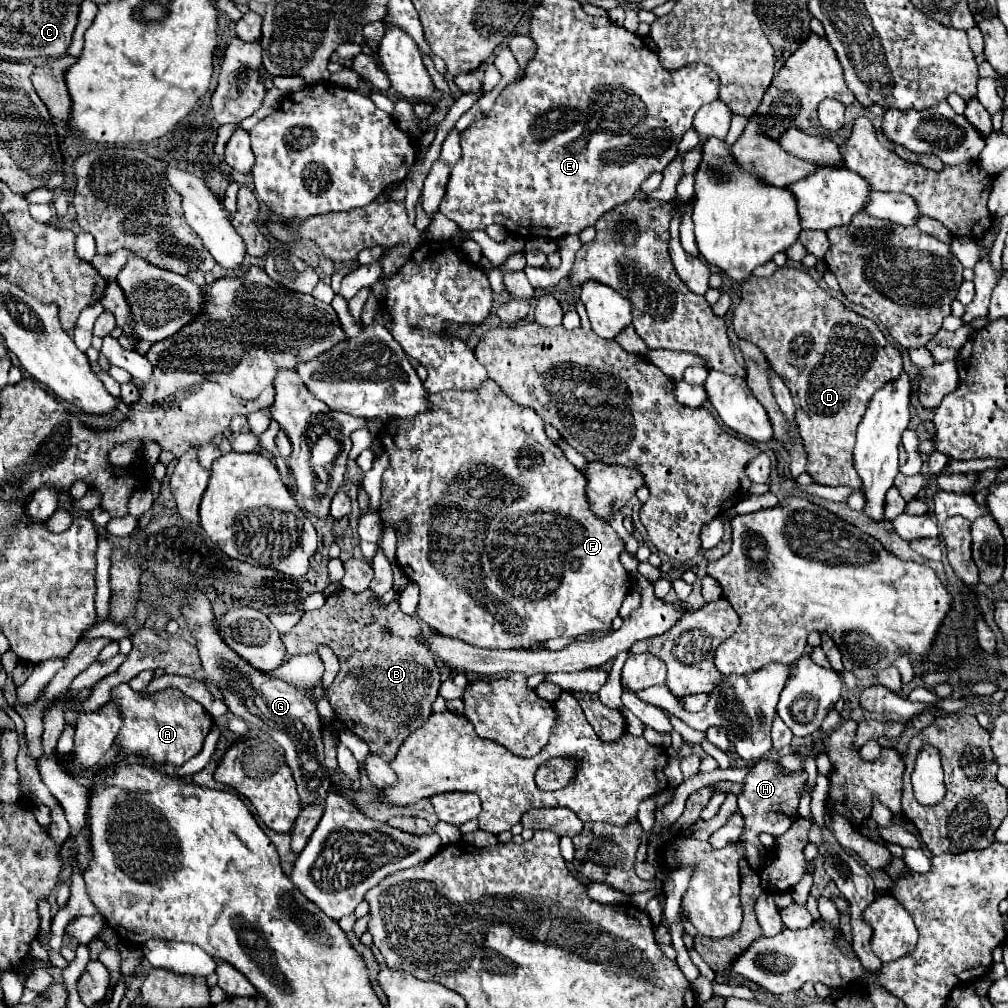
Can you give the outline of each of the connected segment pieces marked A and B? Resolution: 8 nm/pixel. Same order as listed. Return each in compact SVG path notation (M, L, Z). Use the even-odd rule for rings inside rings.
M122 683L112 689L110 703L114 703L122 717L122 727L116 737L118 755L138 755L140 761L152 759L154 767L160 765L182 765L190 757L202 751L206 733L210 733L212 717L206 709L180 693L178 689L162 689L160 693L138 693L128 683Z
M342 589L338 595L330 595L322 609L306 611L302 619L288 633L282 635L282 641L286 645L288 659L300 653L316 651L318 643L326 643L336 651L336 655L340 657L340 671L334 683L328 687L330 703L332 707L338 707L346 729L366 741L372 755L390 763L406 737L420 725L424 725L424 721L428 721L428 717L432 715L432 703L438 697L440 689L440 669L436 667L434 655L424 649L422 643L418 643L416 635L420 633L420 623L414 617L402 613L398 599L380 609L370 601L372 597L374 593L368 589L362 593ZM384 627L388 627L390 633L382 633Z

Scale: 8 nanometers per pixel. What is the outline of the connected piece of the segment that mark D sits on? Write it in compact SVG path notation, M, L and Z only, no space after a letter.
M784 265L770 277L748 277L748 281L742 283L742 301L734 311L732 323L740 339L760 347L772 369L782 375L794 397L796 421L808 453L806 473L822 485L846 485L850 489L860 489L860 475L856 473L852 461L856 427L862 421L864 409L874 391L900 375L902 355L898 347L884 337L874 321L848 311L836 297L814 281L808 269L802 267Z

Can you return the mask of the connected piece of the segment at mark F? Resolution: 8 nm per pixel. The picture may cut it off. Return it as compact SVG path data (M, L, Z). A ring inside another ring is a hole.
M486 381L480 391L448 391L436 393L428 399L432 403L428 413L386 421L390 425L382 427L380 431L382 447L390 455L390 465L382 475L380 517L388 519L394 529L402 519L410 521L410 537L400 541L396 559L408 579L420 587L416 615L436 633L460 637L464 643L472 643L484 649L534 649L544 641L562 635L578 637L594 631L610 631L612 619L618 615L624 597L632 589L632 577L620 565L620 551L624 549L624 541L604 519L594 517L586 497L586 477L564 457L560 447L548 439L544 423L536 411L508 401L508 397L494 381Z

